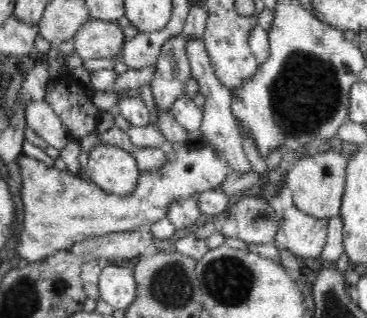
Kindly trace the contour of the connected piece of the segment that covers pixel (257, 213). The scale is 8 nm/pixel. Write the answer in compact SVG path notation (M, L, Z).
M254 191L243 194L230 206L228 219L219 231L225 238L238 238L245 243L264 244L274 240L280 218L268 199Z

